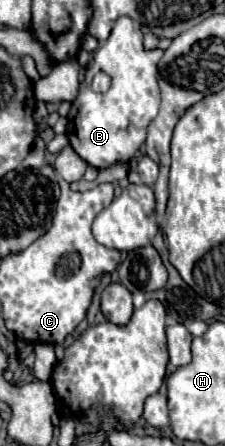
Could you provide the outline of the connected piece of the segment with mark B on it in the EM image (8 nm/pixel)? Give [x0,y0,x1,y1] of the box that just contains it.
[69,17,163,169]

